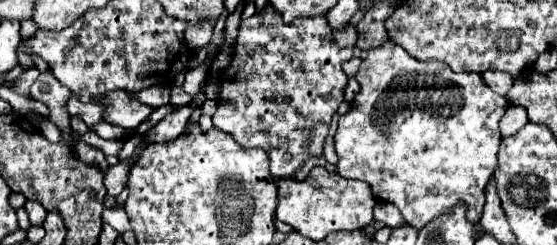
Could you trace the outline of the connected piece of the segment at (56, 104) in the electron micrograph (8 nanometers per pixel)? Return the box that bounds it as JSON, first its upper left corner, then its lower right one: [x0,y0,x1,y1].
[30,71,72,137]

